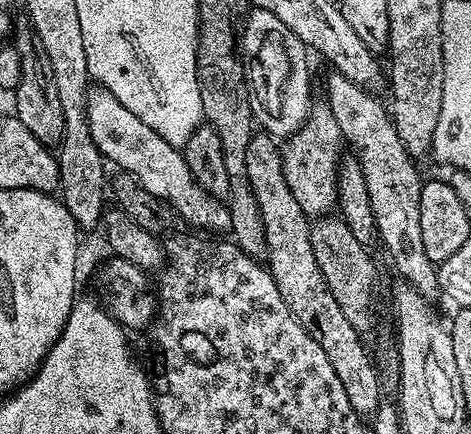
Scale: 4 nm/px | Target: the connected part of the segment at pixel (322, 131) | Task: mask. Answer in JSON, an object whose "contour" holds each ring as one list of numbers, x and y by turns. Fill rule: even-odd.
{"contour":[[326,103,314,104,309,111,309,118,284,142,281,149,283,175,291,195,295,195,299,207,303,207,306,217,316,219,329,214,338,208,337,186,338,170,342,164,343,142,339,123,331,115,331,107]]}

